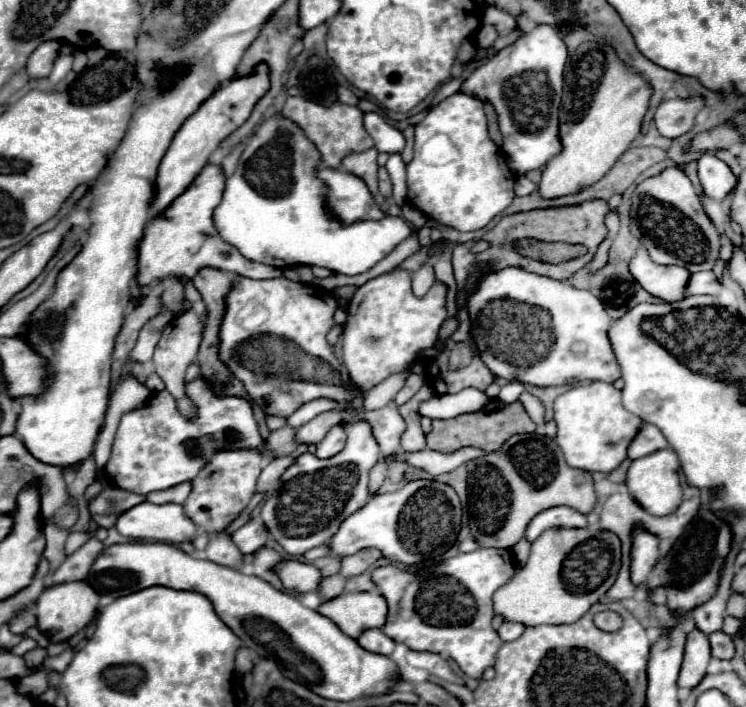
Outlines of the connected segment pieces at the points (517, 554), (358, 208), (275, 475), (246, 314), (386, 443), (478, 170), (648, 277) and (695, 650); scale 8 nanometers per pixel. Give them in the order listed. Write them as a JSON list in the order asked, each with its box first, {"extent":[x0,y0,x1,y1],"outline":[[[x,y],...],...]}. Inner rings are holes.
[{"extent":[513,537,531,567],"outline":[[[523,537],[523,539],[513,547],[513,557],[515,557],[517,567],[523,567],[523,565],[525,565],[525,561],[527,561],[527,557],[529,557],[529,551],[531,551],[529,545],[531,545],[531,543]]]},{"extent":[317,169,385,225],"outline":[[[319,169],[317,177],[327,185],[327,211],[343,225],[385,217],[359,177],[339,169]]]},{"extent":[257,455,291,493],"outline":[[[287,455],[287,457],[277,457],[277,459],[273,459],[273,461],[269,461],[265,467],[263,467],[263,471],[261,471],[261,475],[259,475],[259,479],[257,479],[257,491],[265,491],[265,493],[269,493],[273,487],[271,485],[275,485],[275,483],[279,483],[279,477],[283,475],[283,471],[291,465],[291,457]]]},{"extent":[219,275,363,419],"outline":[[[231,275],[231,291],[225,297],[225,313],[219,325],[219,359],[245,385],[251,401],[255,401],[267,415],[287,419],[303,403],[319,397],[337,399],[343,403],[343,407],[359,407],[363,393],[353,395],[347,371],[339,365],[335,353],[331,351],[331,345],[327,343],[327,333],[335,325],[333,311],[337,309],[337,301],[331,295],[331,291],[325,291],[321,287],[295,283],[285,277],[255,281],[249,277]],[[317,365],[329,369],[333,375],[327,377],[327,373],[323,373],[323,377],[319,377],[315,373]]]},{"extent":[359,401,405,457],"outline":[[[391,401],[379,411],[361,411],[359,419],[365,419],[373,427],[373,435],[381,447],[381,455],[387,457],[391,453],[399,453],[399,437],[405,431],[405,421],[397,411],[397,405]]]},{"extent":[407,93,515,231],"outline":[[[455,93],[441,101],[437,107],[433,107],[427,117],[419,125],[415,125],[413,151],[413,161],[407,165],[407,203],[423,211],[425,217],[433,219],[437,225],[451,227],[457,231],[483,229],[515,199],[515,173],[509,169],[503,153],[489,139],[483,101],[475,97]]]},{"extent":[629,247,689,301],"outline":[[[641,247],[629,263],[631,275],[639,281],[647,293],[663,301],[683,299],[683,291],[689,279],[689,271],[677,265],[657,265],[649,259],[647,251]]]},{"extent":[679,629,711,689],"outline":[[[693,629],[687,635],[685,643],[685,657],[679,673],[679,687],[685,689],[695,689],[699,681],[705,677],[705,669],[711,661],[711,649],[709,649],[709,639],[705,633],[699,633],[699,629]]]}]

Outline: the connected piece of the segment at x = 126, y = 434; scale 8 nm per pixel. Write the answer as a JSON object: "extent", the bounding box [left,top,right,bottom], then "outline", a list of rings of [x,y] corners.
{"extent":[103,377,267,495],"outline":[[[197,377],[185,383],[185,395],[195,405],[195,417],[183,417],[177,409],[175,397],[167,389],[153,393],[151,399],[121,417],[115,433],[111,457],[103,469],[105,477],[115,481],[117,487],[147,495],[157,489],[167,489],[183,481],[191,481],[211,457],[223,449],[259,449],[267,451],[267,443],[259,433],[255,413],[245,397],[217,395],[211,383]]]}

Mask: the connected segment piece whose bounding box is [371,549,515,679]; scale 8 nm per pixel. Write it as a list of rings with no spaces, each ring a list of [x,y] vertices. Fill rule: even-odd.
[[[477,549],[471,553],[459,553],[451,559],[437,563],[433,569],[429,569],[427,575],[407,573],[407,571],[399,569],[397,565],[377,567],[371,573],[371,579],[379,587],[381,595],[385,597],[385,601],[389,605],[389,615],[387,615],[387,623],[383,625],[383,633],[387,633],[387,637],[391,637],[393,641],[409,645],[409,649],[413,649],[413,651],[447,653],[447,657],[451,657],[467,677],[481,679],[483,671],[487,667],[495,665],[495,653],[499,651],[499,645],[503,645],[497,631],[493,631],[493,627],[491,627],[491,619],[493,619],[491,597],[501,585],[505,585],[513,577],[513,573],[515,573],[515,563],[513,563],[511,551],[507,551],[507,549]],[[391,577],[409,577],[409,579],[403,579],[403,581],[407,581],[407,587],[405,587],[401,601],[395,601],[395,603],[391,603],[391,599],[393,599],[391,597],[391,585],[393,585]]]

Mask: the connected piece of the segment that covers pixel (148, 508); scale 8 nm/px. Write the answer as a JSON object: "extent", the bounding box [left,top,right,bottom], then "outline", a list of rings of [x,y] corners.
{"extent":[115,501,195,543],"outline":[[[143,501],[119,515],[115,521],[115,529],[129,539],[145,539],[145,541],[165,541],[165,543],[181,543],[193,539],[195,523],[187,519],[183,507],[177,503],[155,505]]]}

